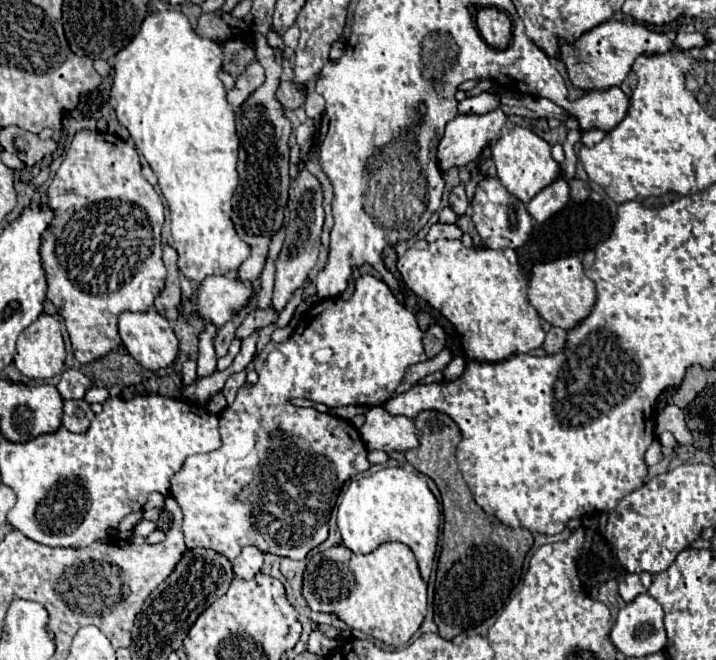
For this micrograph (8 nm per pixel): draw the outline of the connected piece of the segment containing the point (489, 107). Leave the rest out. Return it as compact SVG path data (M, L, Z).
M481 93L477 97L467 97L465 101L459 103L461 113L473 113L473 115L483 115L487 111L493 111L501 105L501 97L493 93Z

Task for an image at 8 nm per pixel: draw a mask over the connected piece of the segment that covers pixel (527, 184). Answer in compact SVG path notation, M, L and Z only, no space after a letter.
M515 125L511 131L501 135L495 143L491 143L493 161L497 167L497 177L507 187L511 195L521 199L525 205L543 189L547 183L555 181L559 177L559 165L551 157L551 145L537 137L533 131Z

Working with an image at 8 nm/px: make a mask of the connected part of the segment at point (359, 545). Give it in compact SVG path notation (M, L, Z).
M389 459L386 465L372 465L364 475L349 481L337 507L337 527L343 545L353 553L371 553L385 541L405 543L415 553L421 577L427 581L434 568L439 539L439 503L419 473L395 466L397 462Z

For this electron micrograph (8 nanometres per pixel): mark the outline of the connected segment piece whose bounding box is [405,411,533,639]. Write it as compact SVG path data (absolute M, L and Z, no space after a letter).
M421 411L413 423L419 433L419 447L407 451L405 457L417 471L435 481L443 501L445 525L437 563L435 623L443 639L453 639L503 609L507 597L519 583L525 555L533 545L533 535L529 529L503 525L475 503L457 467L455 449L461 441L461 431L449 415L441 411Z

